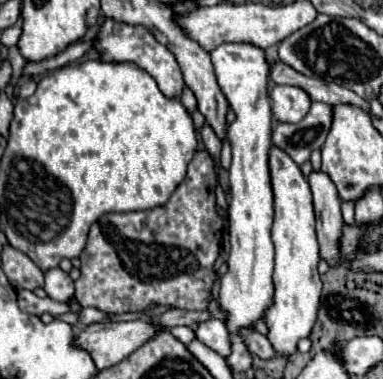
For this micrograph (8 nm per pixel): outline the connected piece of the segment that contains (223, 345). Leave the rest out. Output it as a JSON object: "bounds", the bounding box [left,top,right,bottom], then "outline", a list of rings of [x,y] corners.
{"bounds":[195,319,231,357],"outline":[[[209,319],[209,321],[199,323],[195,335],[197,335],[197,339],[201,343],[211,347],[221,357],[227,357],[231,353],[231,349],[229,349],[229,333],[227,333],[227,327],[225,327],[225,323],[221,319]]]}

